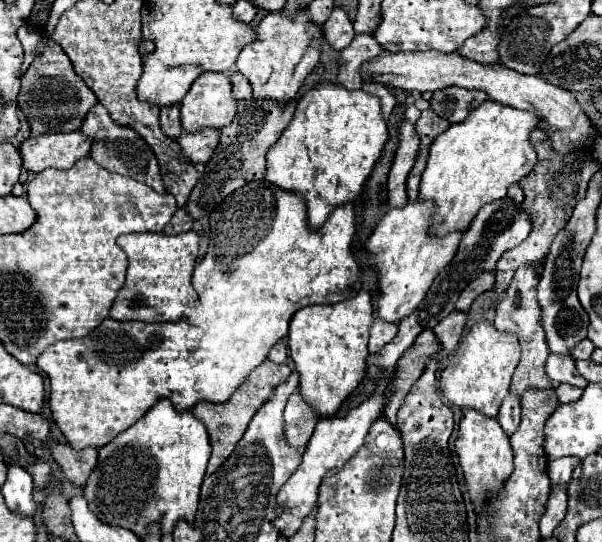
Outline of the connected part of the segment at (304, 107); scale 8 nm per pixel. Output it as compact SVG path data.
M319 84L309 90L295 108L293 120L283 130L281 138L267 152L267 174L265 180L287 192L297 192L307 204L309 230L319 230L329 214L343 204L357 202L367 176L371 174L381 150L387 142L387 126L381 118L379 98L363 90L345 90L339 84Z

